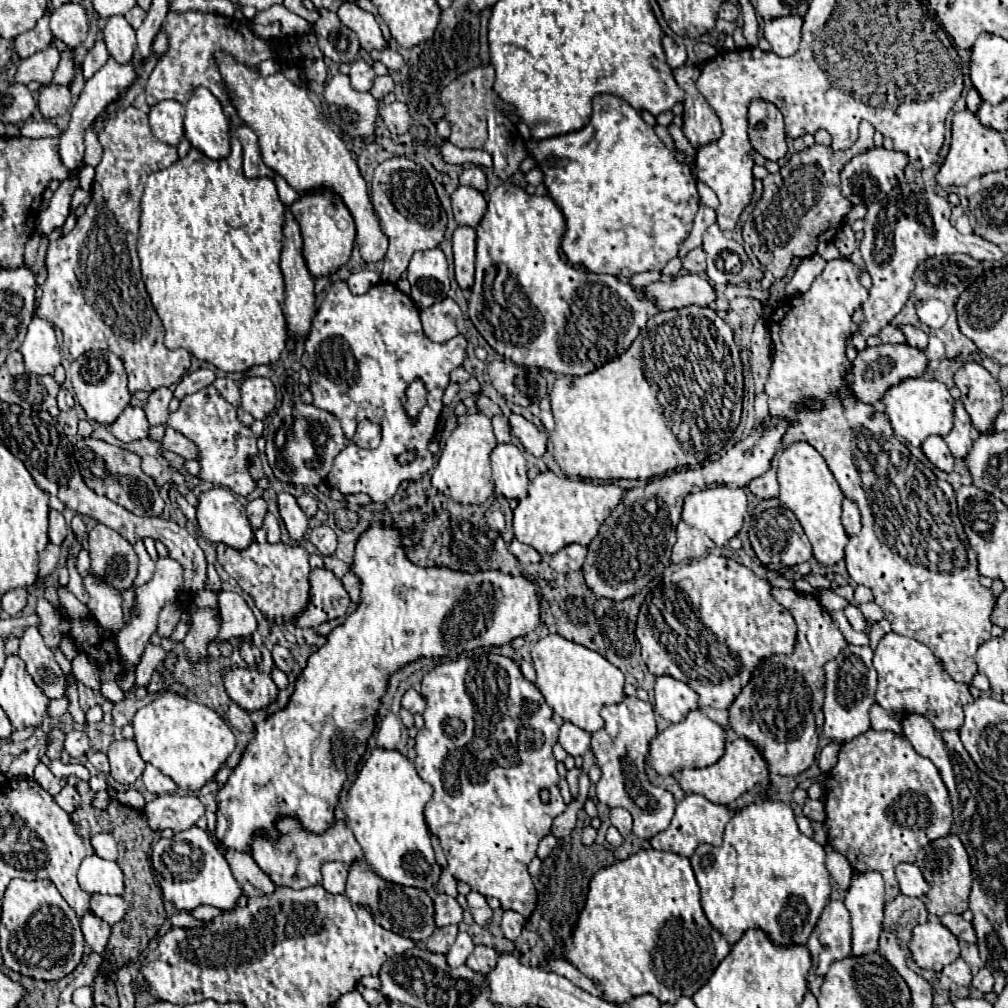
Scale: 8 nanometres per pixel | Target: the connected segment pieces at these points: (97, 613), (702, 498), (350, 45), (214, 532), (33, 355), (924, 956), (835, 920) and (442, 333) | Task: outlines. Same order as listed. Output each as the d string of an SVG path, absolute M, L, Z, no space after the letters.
M88 574L82 582L90 594L90 614L104 630L110 630L116 636L122 628L122 594L118 590L106 590L106 586L102 586L102 582L98 582L92 574Z
M718 486L718 488L688 494L684 498L682 518L676 526L676 538L678 540L672 548L672 558L670 558L672 564L700 558L710 548L722 548L742 528L744 514L746 514L746 492L744 492L744 488L734 490L728 486Z
M320 10L322 18L318 24L314 24L314 32L318 34L318 46L322 54L334 62L354 62L360 52L360 44L356 34L344 26L338 16L330 10Z
M212 488L200 494L198 526L206 540L244 550L254 542L254 532L244 506L226 488Z
M38 316L32 318L24 344L20 346L20 352L24 356L24 366L30 372L40 374L40 376L44 374L52 376L56 366L62 360L54 328Z
M938 920L916 926L912 930L908 950L920 968L934 972L940 972L960 956L958 940Z
M830 900L818 922L820 930L820 960L818 960L818 976L826 974L830 964L842 960L850 952L850 914L842 900Z
M444 298L422 310L422 326L432 342L446 342L462 332L464 316L452 298Z

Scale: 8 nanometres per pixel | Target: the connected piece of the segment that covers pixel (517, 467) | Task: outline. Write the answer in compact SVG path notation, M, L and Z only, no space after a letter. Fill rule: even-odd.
M498 444L490 454L490 466L496 494L514 500L528 496L526 460L514 444Z

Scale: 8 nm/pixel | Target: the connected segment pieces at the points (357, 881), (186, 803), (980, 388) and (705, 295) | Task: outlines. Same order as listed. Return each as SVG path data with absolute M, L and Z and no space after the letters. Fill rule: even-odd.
M358 860L352 864L348 872L348 882L346 882L346 896L350 898L352 904L360 904L366 910L372 912L374 920L384 926L386 930L392 930L396 934L402 934L406 938L414 940L426 940L434 932L434 906L432 898L428 892L418 890L418 888L406 888L398 884L390 884L382 880L378 874L374 874L364 860Z
M160 794L152 802L146 804L144 814L148 818L148 826L158 832L164 828L172 828L174 832L188 830L196 824L200 816L204 816L202 802L192 796L176 796L176 794Z
M966 362L954 374L954 384L960 390L960 398L970 414L972 426L982 434L992 432L994 420L1002 412L1002 390L998 380L984 366Z
M686 274L672 278L670 282L656 282L644 288L648 296L652 296L660 310L684 308L684 306L710 306L716 300L714 288L706 278L698 274Z

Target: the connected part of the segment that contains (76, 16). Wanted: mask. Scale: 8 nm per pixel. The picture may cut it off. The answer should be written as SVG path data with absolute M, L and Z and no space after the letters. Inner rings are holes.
M62 4L50 16L50 30L54 38L60 38L66 46L76 48L86 40L88 34L88 16L82 4Z

